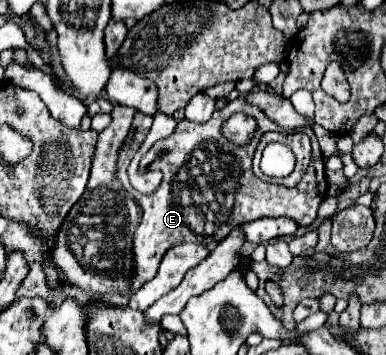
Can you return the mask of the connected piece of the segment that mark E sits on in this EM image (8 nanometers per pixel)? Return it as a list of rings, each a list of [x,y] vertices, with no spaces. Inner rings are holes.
[[[242,96],[236,98],[234,102],[226,104],[222,110],[216,110],[214,116],[204,122],[204,124],[194,124],[190,120],[182,120],[178,122],[176,126],[176,132],[166,138],[168,140],[168,154],[166,154],[166,170],[164,172],[164,178],[160,182],[160,198],[136,198],[138,204],[142,206],[142,222],[136,230],[136,236],[134,236],[134,280],[132,280],[132,290],[126,294],[126,296],[100,296],[96,294],[102,302],[108,302],[112,306],[126,306],[130,296],[146,282],[146,280],[152,280],[156,276],[156,270],[158,270],[158,264],[162,260],[162,256],[182,244],[182,242],[194,242],[194,244],[204,244],[204,246],[210,246],[214,242],[220,242],[224,240],[224,230],[230,230],[230,228],[236,228],[236,226],[242,226],[244,222],[250,222],[250,220],[258,220],[258,218],[280,218],[280,216],[286,216],[290,220],[294,220],[298,226],[312,226],[316,216],[318,216],[318,208],[326,196],[326,190],[328,190],[328,182],[326,182],[326,174],[324,174],[324,160],[322,160],[322,152],[320,152],[320,146],[316,142],[316,136],[310,128],[304,128],[304,132],[310,136],[312,140],[312,148],[314,148],[314,160],[310,162],[302,182],[296,186],[296,188],[286,188],[286,186],[278,186],[278,184],[266,184],[266,182],[260,182],[254,172],[252,172],[252,156],[256,150],[256,146],[259,142],[257,136],[254,136],[248,143],[248,148],[234,148],[234,144],[226,144],[226,140],[222,140],[218,128],[222,124],[222,120],[226,120],[226,116],[232,116],[234,112],[250,112],[256,110],[256,106],[242,106],[242,104],[248,104]]]

